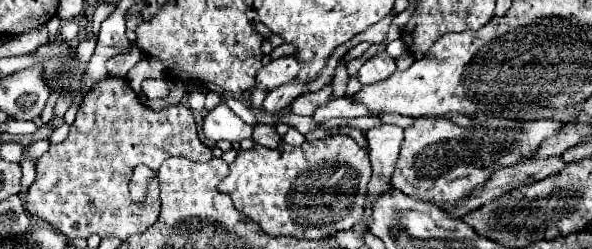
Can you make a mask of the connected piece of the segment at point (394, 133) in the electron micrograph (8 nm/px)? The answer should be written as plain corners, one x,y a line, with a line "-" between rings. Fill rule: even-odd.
383,124
381,128
373,128
367,132
369,140
369,156
373,166
373,178
369,184
367,198
367,220
371,220
371,200
375,200
375,192
383,192
391,180
391,172
399,154
399,146
403,140
403,128

